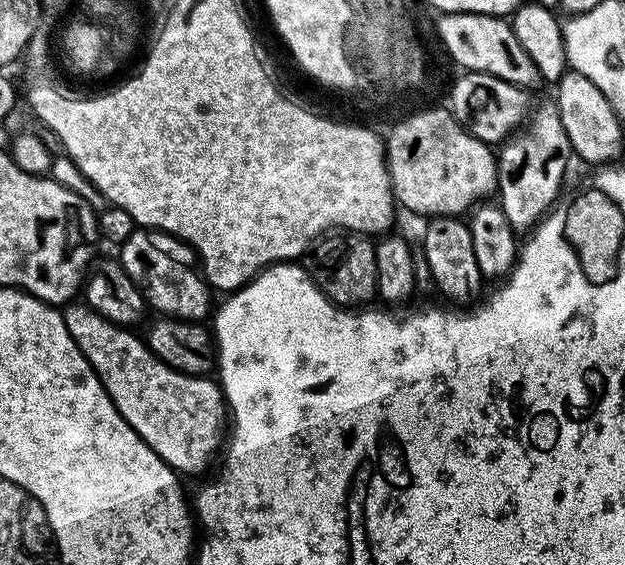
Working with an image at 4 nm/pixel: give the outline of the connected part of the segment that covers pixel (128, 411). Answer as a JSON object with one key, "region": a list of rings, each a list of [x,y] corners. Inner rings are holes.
{"region":[[[68,305],[62,311],[65,328],[69,328],[69,336],[73,336],[77,348],[81,348],[81,352],[95,369],[95,374],[111,397],[111,403],[117,408],[117,412],[121,412],[129,428],[133,428],[133,432],[137,432],[137,436],[141,436],[141,440],[145,440],[145,444],[149,444],[149,448],[153,448],[153,452],[157,452],[157,456],[161,456],[161,460],[165,460],[165,464],[169,464],[180,475],[199,474],[211,461],[214,463],[217,455],[224,449],[225,435],[229,430],[227,401],[223,399],[223,387],[218,381],[211,376],[182,374],[179,370],[169,368],[148,348],[140,335],[138,338],[130,329],[114,326],[91,306],[75,305]]]}

